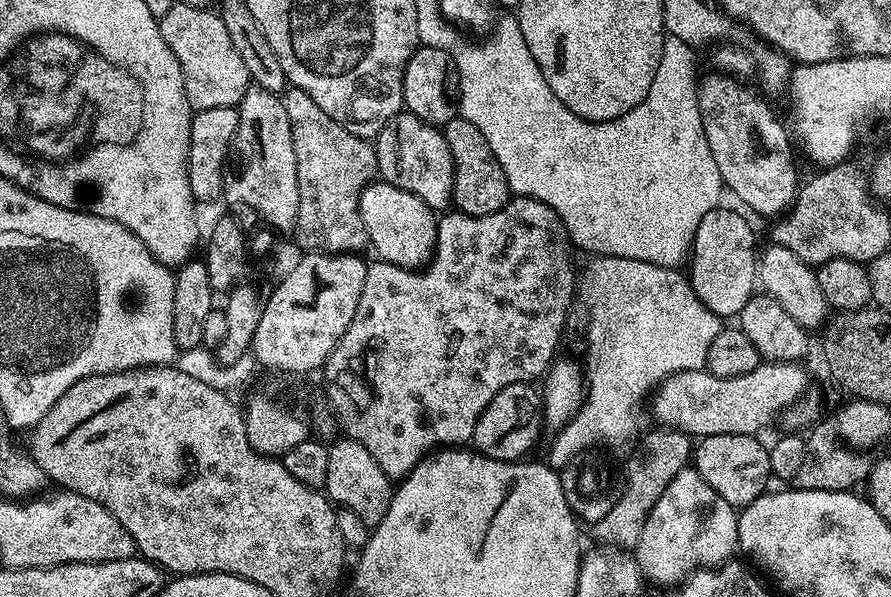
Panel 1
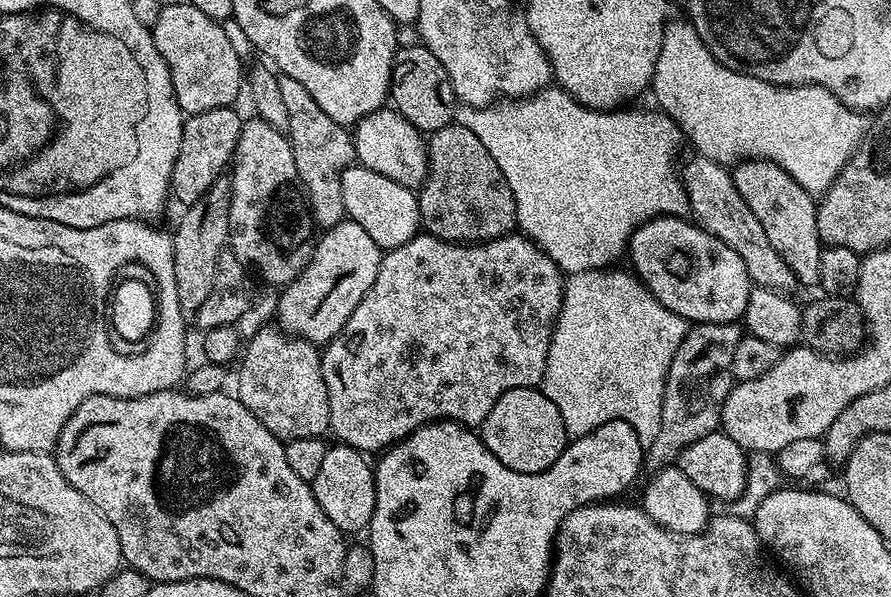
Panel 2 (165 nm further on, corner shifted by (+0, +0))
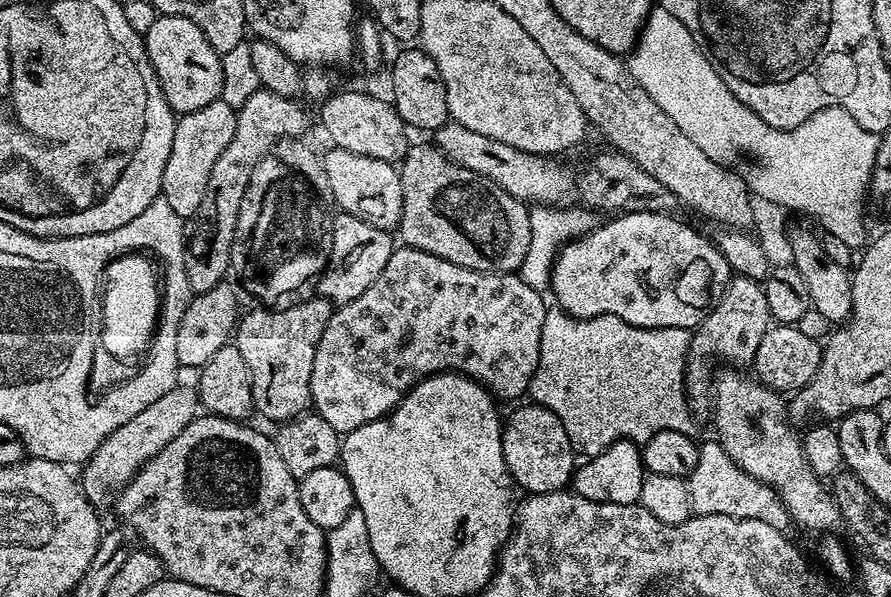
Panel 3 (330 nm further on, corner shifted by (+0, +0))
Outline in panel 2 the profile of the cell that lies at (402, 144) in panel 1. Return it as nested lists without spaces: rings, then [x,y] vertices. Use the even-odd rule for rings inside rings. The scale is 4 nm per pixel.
[[[385,106],[363,116],[352,132],[352,144],[356,148],[356,160],[361,165],[402,186],[413,190],[428,176],[428,145],[425,137],[413,124],[406,122],[395,107]]]

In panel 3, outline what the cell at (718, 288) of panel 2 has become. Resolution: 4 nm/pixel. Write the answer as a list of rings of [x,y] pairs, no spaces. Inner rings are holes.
[[[636,211],[621,213],[606,224],[601,223],[598,227],[591,230],[587,235],[581,236],[577,240],[564,245],[552,266],[552,283],[550,290],[554,294],[557,305],[563,309],[565,313],[572,317],[580,319],[588,319],[590,317],[598,316],[614,316],[622,318],[624,322],[629,322],[632,326],[638,326],[644,329],[695,329],[697,325],[704,320],[709,310],[720,300],[725,288],[732,277],[732,271],[729,263],[722,253],[717,250],[715,243],[708,237],[708,239],[700,234],[696,229],[686,224],[682,220],[674,218],[675,215],[664,212],[652,211]]]

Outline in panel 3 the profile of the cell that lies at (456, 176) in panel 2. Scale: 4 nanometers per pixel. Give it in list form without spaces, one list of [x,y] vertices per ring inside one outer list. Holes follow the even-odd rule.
[[[413,143],[398,165],[402,186],[402,218],[398,225],[398,236],[400,232],[401,238],[404,239],[401,241],[407,247],[426,250],[426,254],[446,258],[446,262],[454,262],[470,270],[479,272],[519,270],[532,241],[528,217],[529,205],[506,194],[506,190],[490,182],[490,178],[482,178],[482,174],[474,174],[474,170],[466,170],[466,166],[458,166],[450,158],[443,156],[439,148],[428,144]]]

